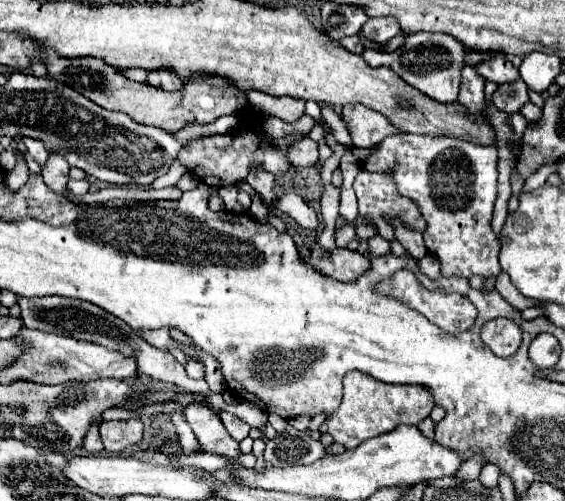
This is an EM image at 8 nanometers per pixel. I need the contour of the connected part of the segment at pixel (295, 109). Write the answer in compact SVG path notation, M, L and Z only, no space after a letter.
M249 90L247 92L249 104L264 114L276 116L286 122L294 122L304 114L304 100L294 100L294 98L274 97L264 94L258 90Z

